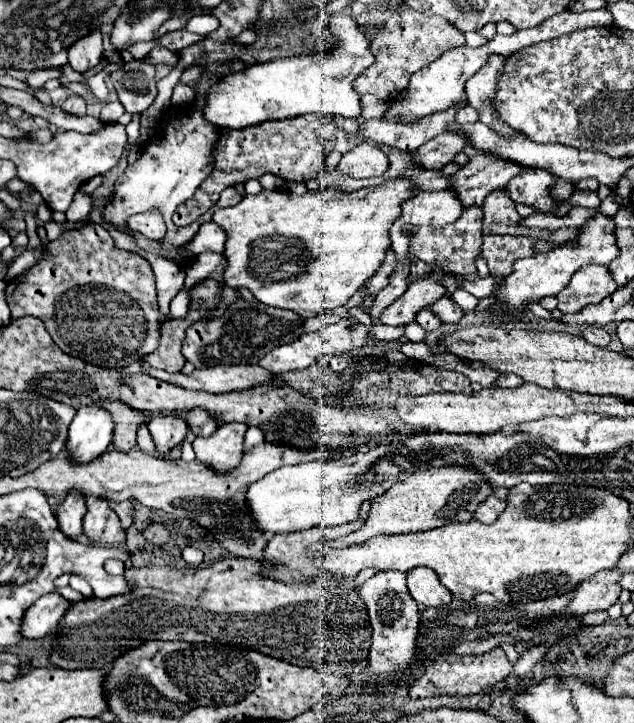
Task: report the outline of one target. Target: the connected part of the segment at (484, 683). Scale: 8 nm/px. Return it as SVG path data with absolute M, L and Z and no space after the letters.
M493 648L491 652L483 656L439 656L433 660L431 668L425 670L421 678L413 682L409 688L409 696L413 700L427 698L427 696L467 696L481 692L483 688L495 686L499 680L507 678L513 672L513 664L507 660L505 652L501 648Z

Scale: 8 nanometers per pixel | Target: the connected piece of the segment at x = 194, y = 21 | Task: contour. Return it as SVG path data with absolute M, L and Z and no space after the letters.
M193 16L187 24L189 32L199 32L199 34L209 34L215 28L219 28L219 20L215 20L215 16Z

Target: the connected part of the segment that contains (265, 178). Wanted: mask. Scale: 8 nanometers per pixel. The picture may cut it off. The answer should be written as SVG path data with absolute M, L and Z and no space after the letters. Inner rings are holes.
M265 174L259 179L263 190L284 190L286 181L283 178L277 178L274 174ZM281 180L281 182L279 182Z

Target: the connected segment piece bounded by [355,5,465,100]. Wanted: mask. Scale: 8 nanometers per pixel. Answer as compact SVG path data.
M403 5L401 10L395 10L387 24L373 34L371 52L375 62L355 80L355 90L359 94L373 94L381 100L395 100L409 84L409 78L421 70L423 66L431 64L443 52L463 46L465 36L453 24L443 18L429 18Z

